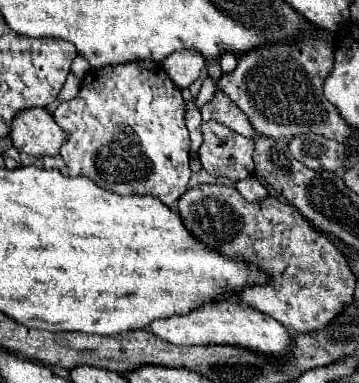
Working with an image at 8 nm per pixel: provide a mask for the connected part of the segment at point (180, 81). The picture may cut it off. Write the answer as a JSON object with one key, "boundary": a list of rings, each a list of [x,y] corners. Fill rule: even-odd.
{"boundary":[[[181,50],[181,52],[165,58],[163,66],[165,66],[165,72],[169,74],[169,78],[179,88],[189,88],[199,78],[199,72],[203,70],[205,60],[199,54],[191,54],[191,50],[185,50],[185,52]]]}

